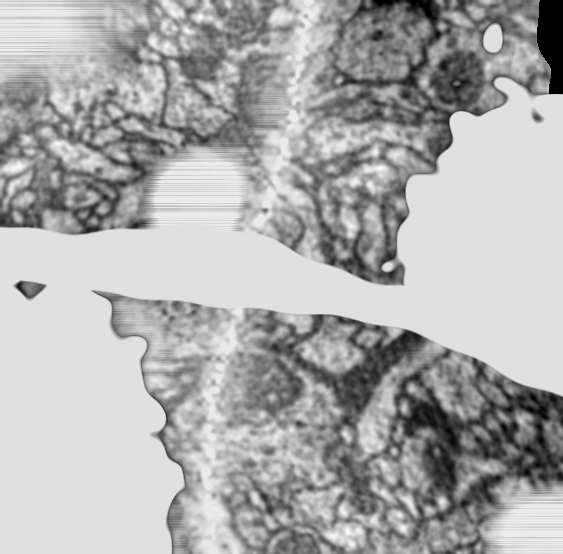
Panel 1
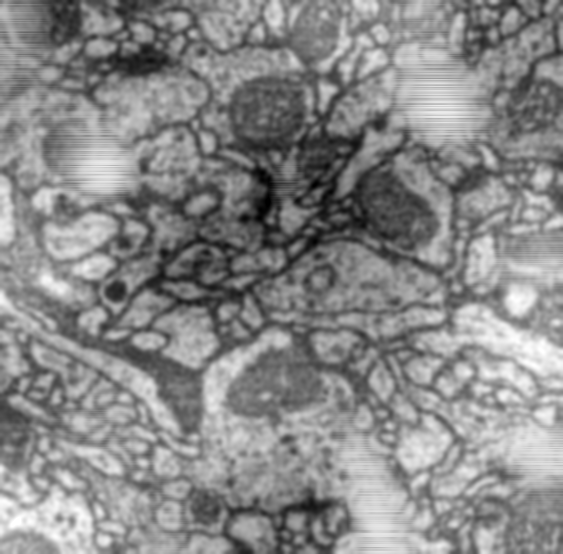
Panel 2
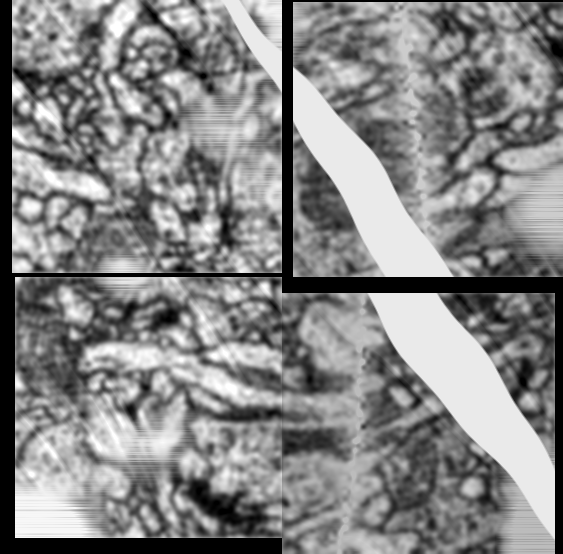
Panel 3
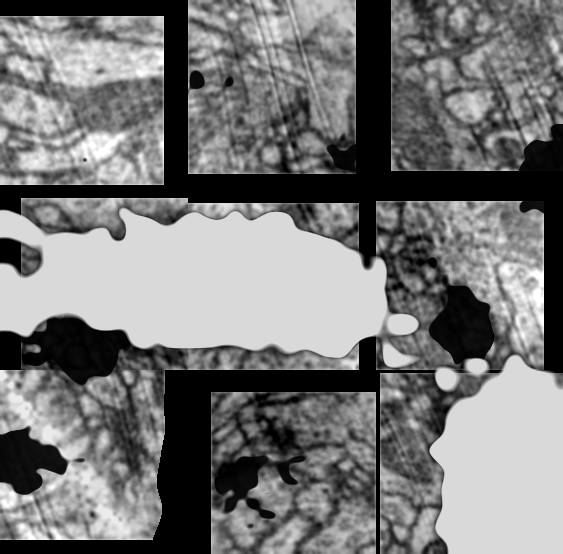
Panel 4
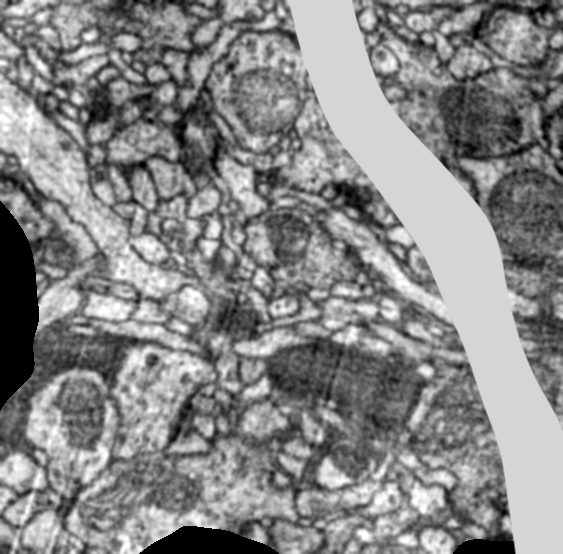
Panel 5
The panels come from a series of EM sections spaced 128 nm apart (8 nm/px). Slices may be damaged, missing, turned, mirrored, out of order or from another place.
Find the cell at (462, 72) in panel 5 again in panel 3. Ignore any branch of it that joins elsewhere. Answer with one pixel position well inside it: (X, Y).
(319, 77)

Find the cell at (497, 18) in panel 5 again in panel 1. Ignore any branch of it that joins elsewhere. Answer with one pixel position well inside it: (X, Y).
(483, 72)

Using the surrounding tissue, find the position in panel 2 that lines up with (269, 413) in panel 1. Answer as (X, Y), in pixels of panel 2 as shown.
(271, 420)

